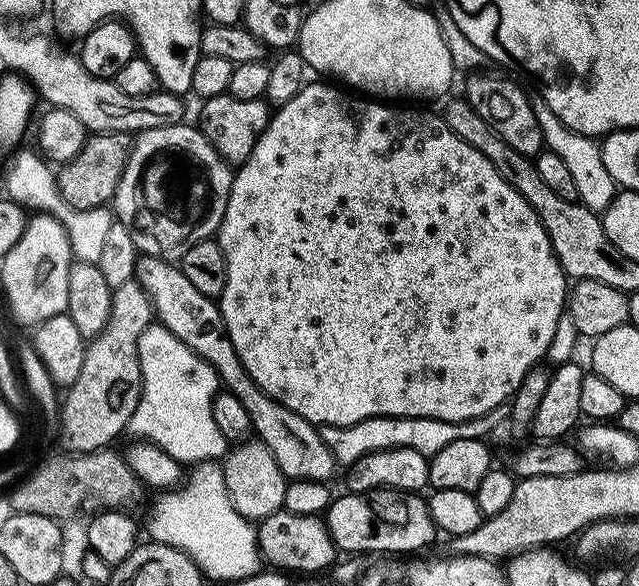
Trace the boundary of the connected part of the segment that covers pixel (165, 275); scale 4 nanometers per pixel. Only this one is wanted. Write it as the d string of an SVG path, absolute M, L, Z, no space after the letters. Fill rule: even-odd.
M138 258L136 282L141 283L151 297L159 323L183 345L187 345L188 349L206 359L214 367L224 390L243 403L256 438L263 445L267 445L267 449L271 449L286 479L328 484L329 478L339 471L339 465L331 449L323 441L320 430L303 417L299 417L299 413L291 413L291 409L279 405L270 395L263 393L263 389L259 389L259 385L253 380L251 373L247 373L239 353L233 347L225 318L221 316L220 306L203 293L199 293L199 289L195 289L191 281L187 281L180 266L170 263L167 259Z

